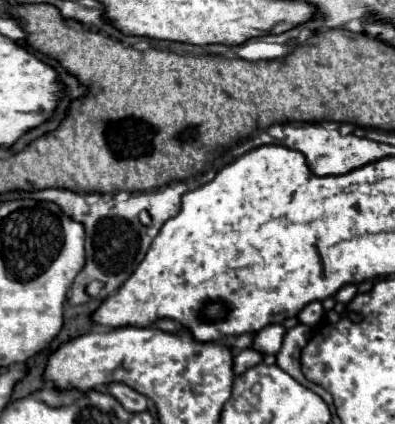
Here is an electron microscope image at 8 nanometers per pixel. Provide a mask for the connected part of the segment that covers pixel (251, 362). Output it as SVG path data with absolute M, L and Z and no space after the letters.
M245 349L239 355L235 355L235 359L233 359L233 373L239 375L239 373L255 367L261 361L263 361L263 355L261 353L257 353L255 349Z

